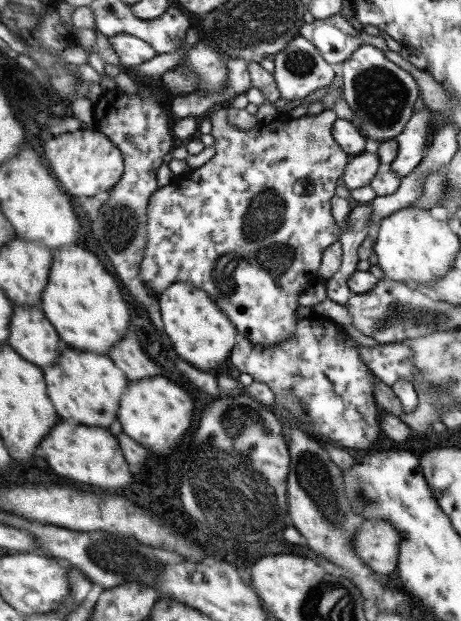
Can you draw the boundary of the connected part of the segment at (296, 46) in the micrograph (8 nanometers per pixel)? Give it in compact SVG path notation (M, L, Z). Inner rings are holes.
M295 37L285 50L274 55L272 59L275 65L274 75L277 86L280 88L283 99L301 100L301 98L307 98L309 94L331 86L335 80L333 66L325 60L320 49L307 38Z

